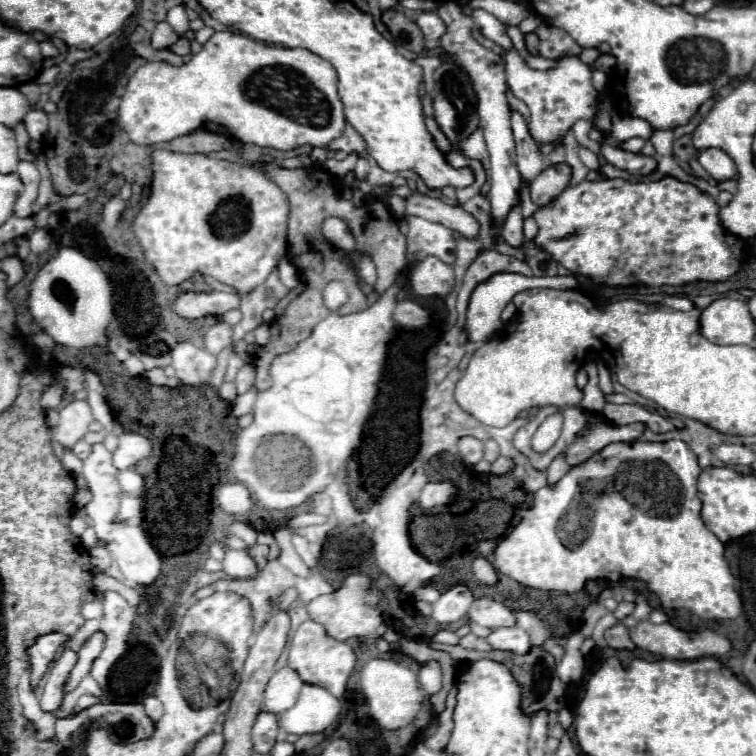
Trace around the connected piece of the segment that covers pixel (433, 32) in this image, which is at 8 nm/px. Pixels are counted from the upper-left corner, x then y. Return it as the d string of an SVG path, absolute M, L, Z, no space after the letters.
M422 11L422 13L418 15L416 23L418 23L418 27L420 27L422 33L424 33L424 37L426 37L430 43L438 41L438 39L446 33L444 21L442 21L436 13L432 13L432 11Z

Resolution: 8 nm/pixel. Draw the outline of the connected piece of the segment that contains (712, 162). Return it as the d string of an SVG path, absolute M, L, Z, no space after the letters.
M706 149L700 151L698 155L700 165L704 171L714 179L714 181L728 181L736 175L736 165L734 161L720 149Z

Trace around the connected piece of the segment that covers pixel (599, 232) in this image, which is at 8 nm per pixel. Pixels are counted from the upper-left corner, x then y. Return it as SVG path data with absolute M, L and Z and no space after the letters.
M666 177L662 181L650 181L650 183L628 183L624 179L598 179L598 181L582 181L576 187L568 187L564 189L556 199L552 199L546 207L540 207L540 215L538 215L538 235L536 235L536 245L540 249L544 249L546 253L550 253L558 263L562 263L568 271L572 271L574 275L584 275L590 277L594 283L606 283L606 285L684 285L684 283L692 283L692 281L726 281L730 275L734 275L740 269L740 261L734 257L732 249L726 243L726 231L720 225L718 219L718 203L698 191L694 185L690 183L680 183L672 177Z

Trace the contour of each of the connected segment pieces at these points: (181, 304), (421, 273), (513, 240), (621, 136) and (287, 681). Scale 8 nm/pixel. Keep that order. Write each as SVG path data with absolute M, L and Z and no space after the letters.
M184 293L176 299L174 311L184 319L196 319L204 315L222 317L230 309L238 309L240 295L236 293Z
M426 257L410 273L410 285L418 295L446 297L454 287L454 271L438 257Z
M512 209L508 215L508 221L504 221L502 237L510 247L522 247L524 235L522 235L522 209Z
M612 115L612 135L618 139L618 143L624 143L632 137L642 137L648 139L654 133L654 129L646 123L640 121L638 117L626 117L626 115Z
M284 667L284 669L276 671L272 675L272 679L268 681L262 711L274 713L274 715L284 713L286 709L290 709L296 703L296 697L300 693L302 685L304 685L304 681L300 681L300 677L296 677L296 673L292 673L292 669Z

